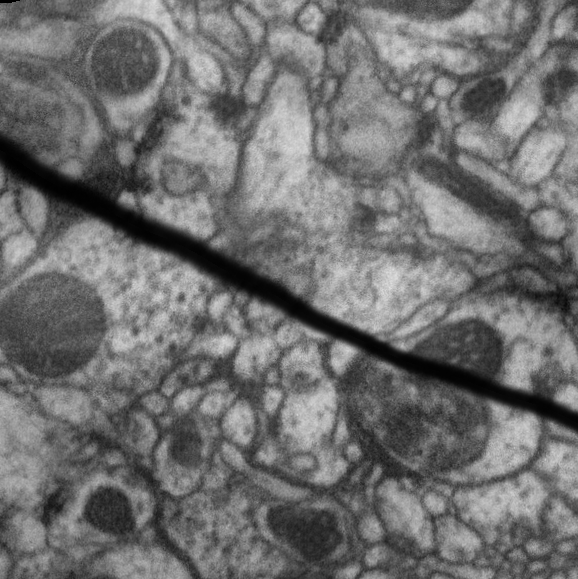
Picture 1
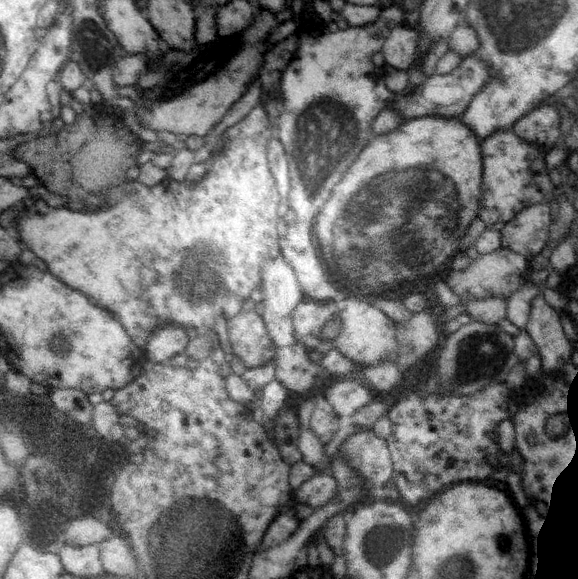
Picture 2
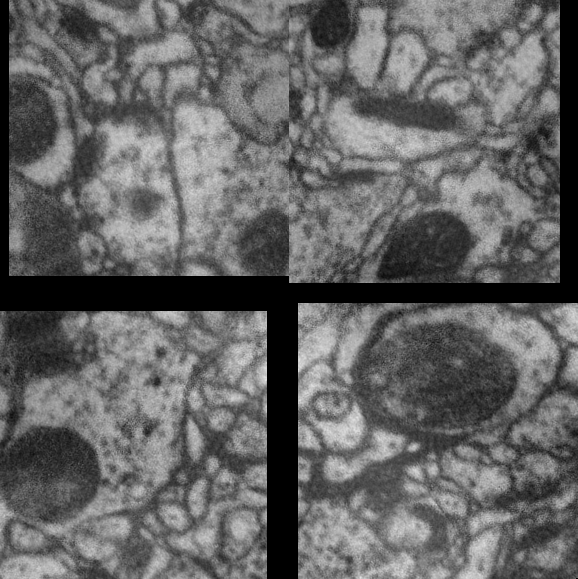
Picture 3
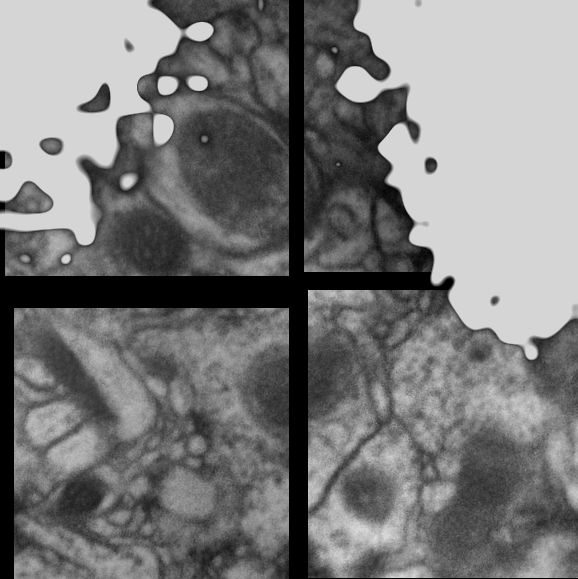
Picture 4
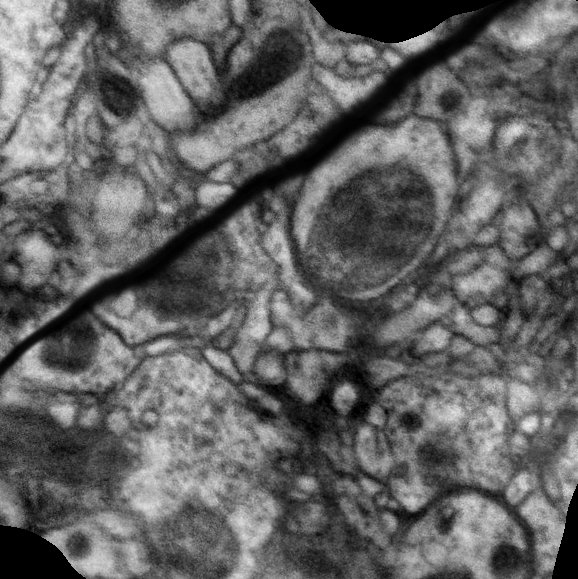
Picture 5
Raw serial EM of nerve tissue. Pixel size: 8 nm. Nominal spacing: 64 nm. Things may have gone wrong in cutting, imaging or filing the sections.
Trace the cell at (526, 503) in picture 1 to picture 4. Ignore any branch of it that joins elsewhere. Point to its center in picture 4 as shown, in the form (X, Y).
(185, 59)

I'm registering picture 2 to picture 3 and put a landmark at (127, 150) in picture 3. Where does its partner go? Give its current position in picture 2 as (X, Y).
(28, 307)

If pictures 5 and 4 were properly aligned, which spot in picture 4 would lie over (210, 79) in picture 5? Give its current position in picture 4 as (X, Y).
(62, 405)

